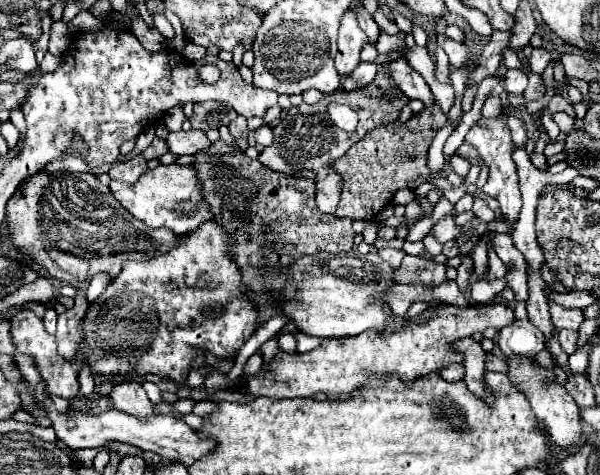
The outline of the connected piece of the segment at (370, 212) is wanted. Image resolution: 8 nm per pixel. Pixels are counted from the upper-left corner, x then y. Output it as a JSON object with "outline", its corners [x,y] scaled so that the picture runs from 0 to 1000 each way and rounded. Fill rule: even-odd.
{"outline":[[[710,225],[703,238],[690,242],[680,259],[630,263],[613,276],[603,297],[587,305],[577,326],[560,339],[560,364],[570,368],[573,398],[560,440],[560,453],[583,461],[623,461],[643,432],[650,432],[663,398],[680,394],[683,381],[697,373],[737,373],[737,360],[717,360],[713,352],[713,309],[733,267],[740,267],[743,242],[733,225]]]}

